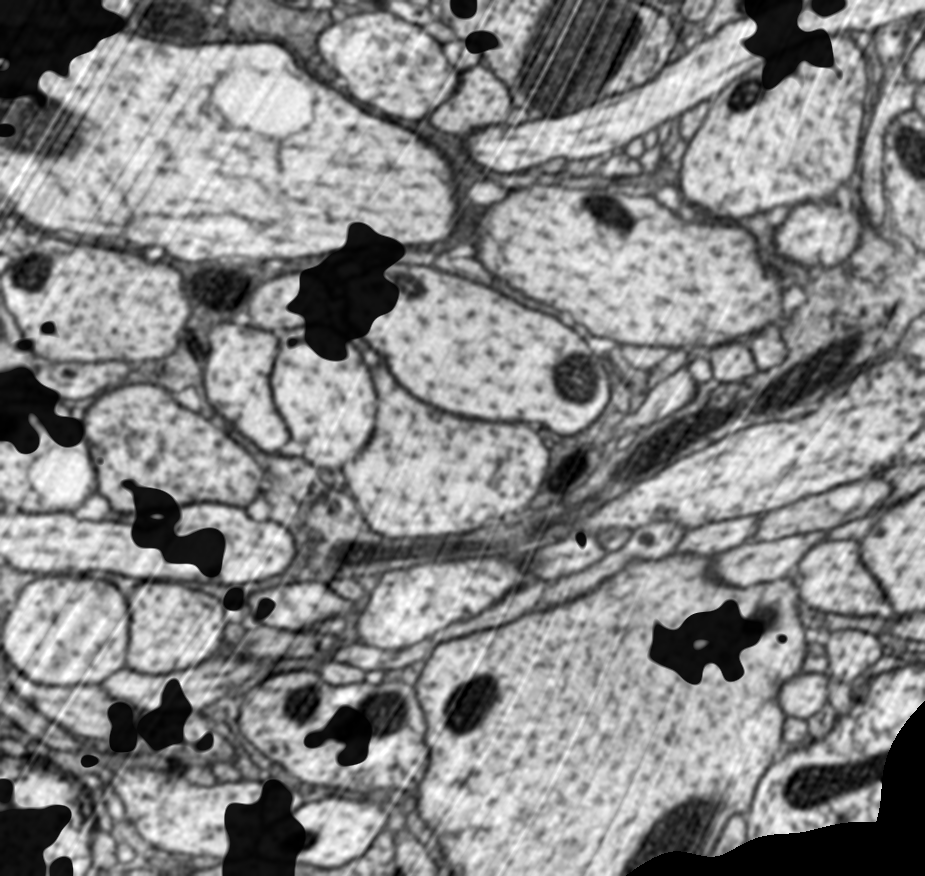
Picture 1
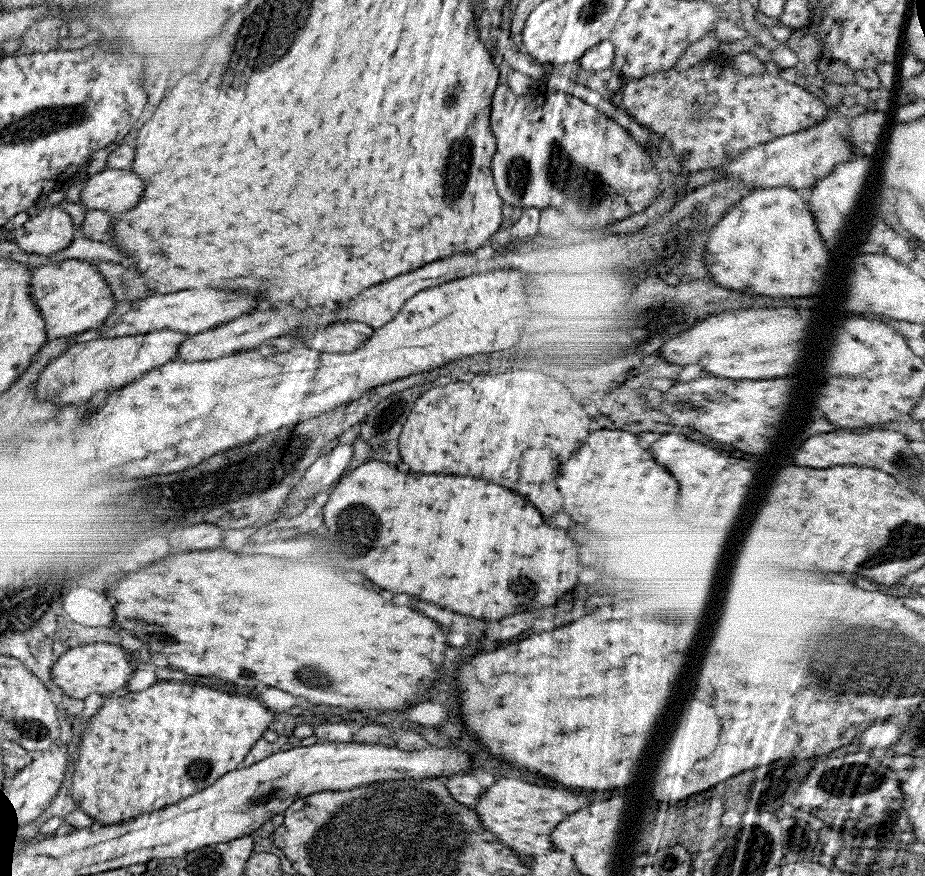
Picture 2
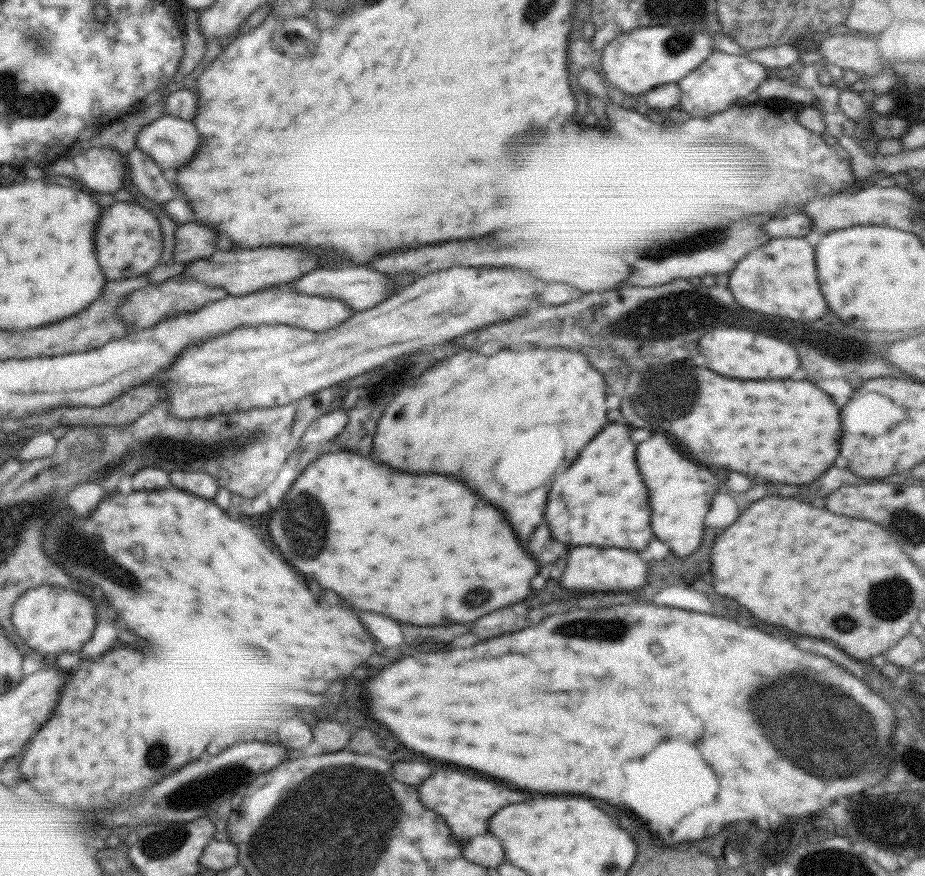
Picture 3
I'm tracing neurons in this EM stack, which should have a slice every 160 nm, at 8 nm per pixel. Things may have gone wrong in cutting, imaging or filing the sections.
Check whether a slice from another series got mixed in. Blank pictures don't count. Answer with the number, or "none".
none

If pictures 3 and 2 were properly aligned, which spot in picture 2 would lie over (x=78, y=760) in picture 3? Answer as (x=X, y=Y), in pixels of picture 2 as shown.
(x=124, y=792)

